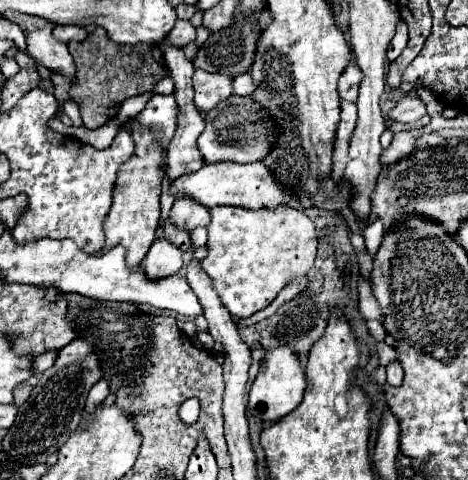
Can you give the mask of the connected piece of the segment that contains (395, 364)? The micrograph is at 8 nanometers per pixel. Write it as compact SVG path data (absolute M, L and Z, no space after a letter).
M391 361L387 367L387 383L389 385L401 385L401 379L403 379L403 367L399 361Z

